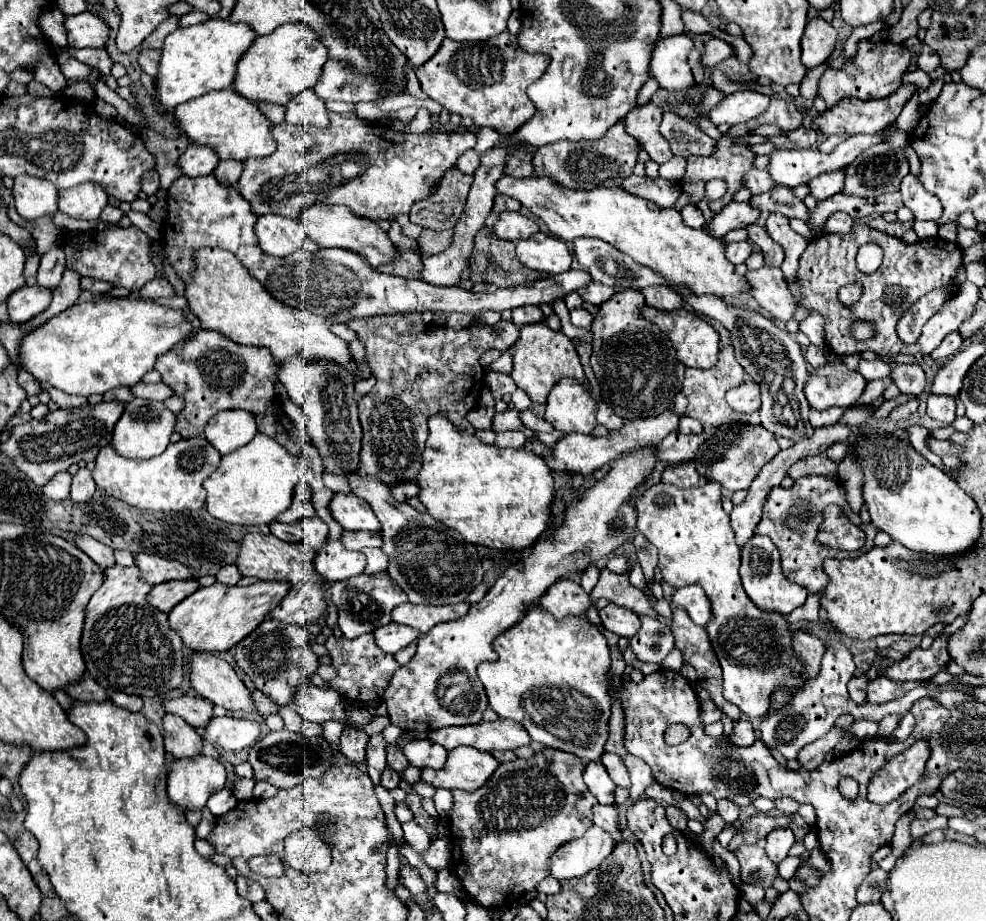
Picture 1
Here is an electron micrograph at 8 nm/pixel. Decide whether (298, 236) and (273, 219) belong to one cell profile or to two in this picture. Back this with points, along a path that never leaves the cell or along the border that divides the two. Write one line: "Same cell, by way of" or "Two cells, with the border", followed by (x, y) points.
Same cell, by way of (289, 230)

